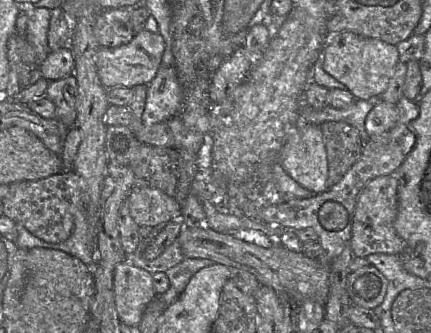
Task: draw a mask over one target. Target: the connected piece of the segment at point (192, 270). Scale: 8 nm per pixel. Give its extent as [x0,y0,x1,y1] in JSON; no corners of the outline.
[157,258,213,305]

